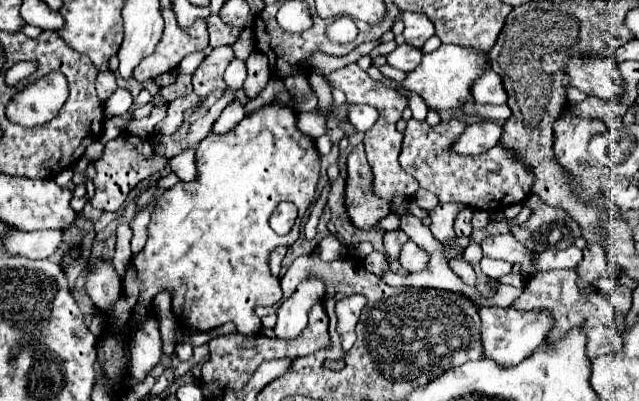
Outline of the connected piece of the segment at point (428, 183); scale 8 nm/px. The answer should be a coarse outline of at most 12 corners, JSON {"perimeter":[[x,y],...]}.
{"perimeter":[[409,120],[401,168],[439,202],[501,210],[533,174],[507,150],[461,156],[465,130]]}

